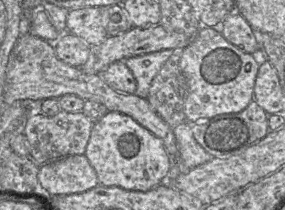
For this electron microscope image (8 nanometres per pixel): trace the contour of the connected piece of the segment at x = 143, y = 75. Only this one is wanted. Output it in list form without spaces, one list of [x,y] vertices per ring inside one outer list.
[[[165,49],[144,55],[130,57],[124,62],[133,73],[137,88],[135,94],[147,98],[151,83],[161,67],[172,55],[173,50]]]

